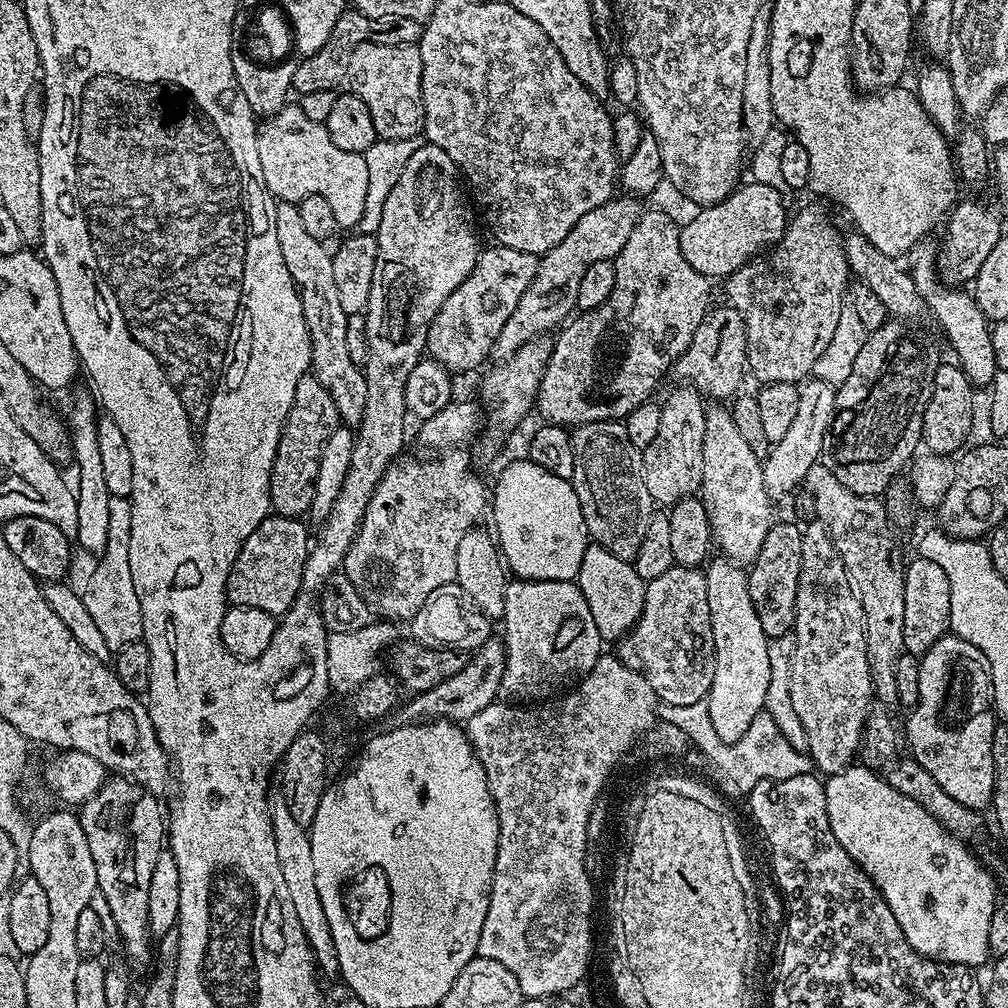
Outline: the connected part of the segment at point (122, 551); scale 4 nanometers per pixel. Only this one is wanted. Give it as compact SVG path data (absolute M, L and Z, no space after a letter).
M113 496L110 502L110 534L104 551L99 553L96 569L88 576L88 585L82 588L82 597L90 617L94 618L99 633L111 650L126 646L126 642L141 639L142 606L138 602L138 590L130 575L130 514L132 501L127 496Z

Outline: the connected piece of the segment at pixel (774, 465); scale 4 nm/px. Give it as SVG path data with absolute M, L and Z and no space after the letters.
M808 378L799 385L798 411L793 424L786 429L782 442L771 445L767 456L763 457L764 481L769 496L788 496L801 487L808 471L820 460L822 442L836 413L836 388L824 380Z

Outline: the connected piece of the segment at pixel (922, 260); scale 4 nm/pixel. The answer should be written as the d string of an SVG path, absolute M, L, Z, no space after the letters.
M928 242L917 244L914 255L911 257L911 260L913 259L912 264L910 263L912 277L922 294L927 311L930 316L932 312L933 318L940 323L940 328L944 331L949 346L956 351L955 363L960 365L961 370L966 374L966 378L972 383L973 389L987 389L998 370L994 362L994 346L990 346L990 322L978 310L975 300L967 291L956 286L945 286L941 283L938 279L936 254L937 249L933 245L931 248Z

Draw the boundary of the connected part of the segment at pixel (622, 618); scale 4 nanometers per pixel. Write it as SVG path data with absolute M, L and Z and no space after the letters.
M592 542L582 554L582 566L575 572L574 580L590 606L590 614L594 614L594 626L598 626L601 641L616 642L631 632L642 614L646 587L646 581L636 573L635 563L614 558L610 550Z

